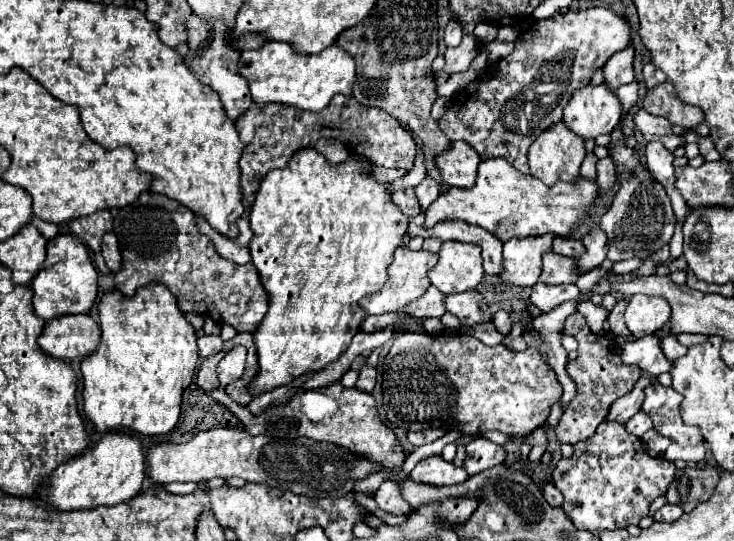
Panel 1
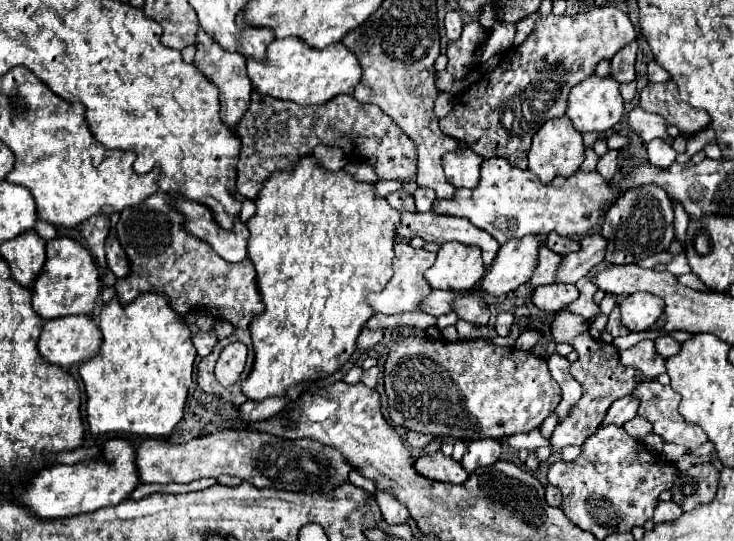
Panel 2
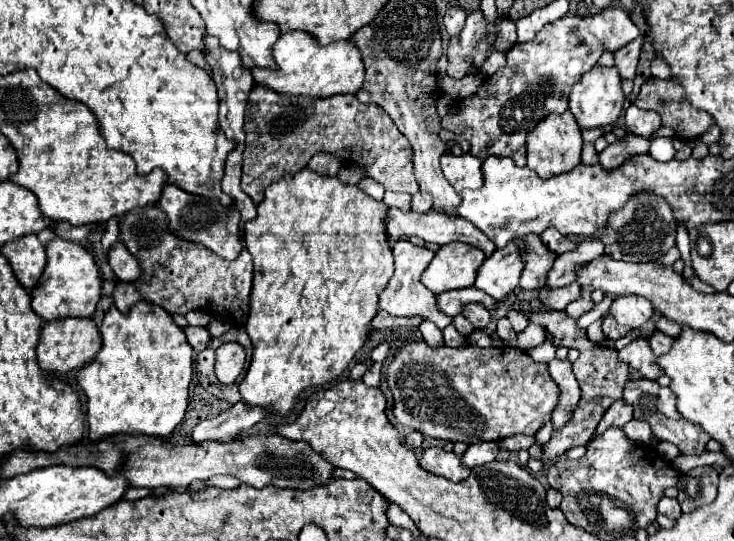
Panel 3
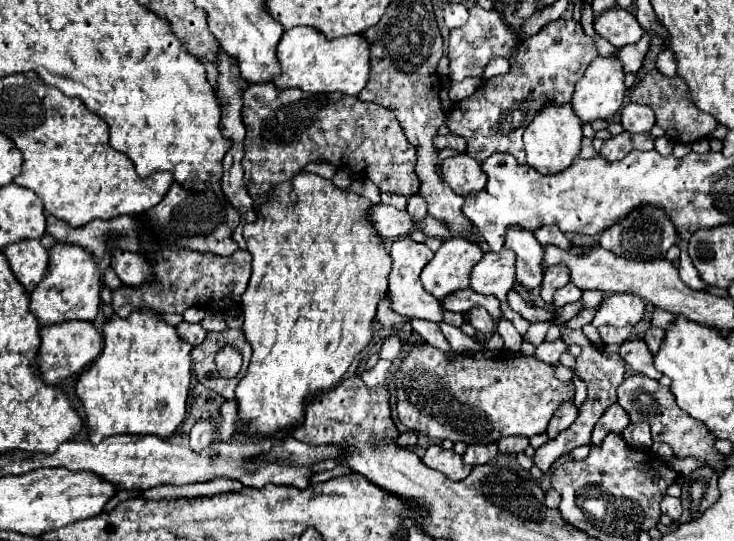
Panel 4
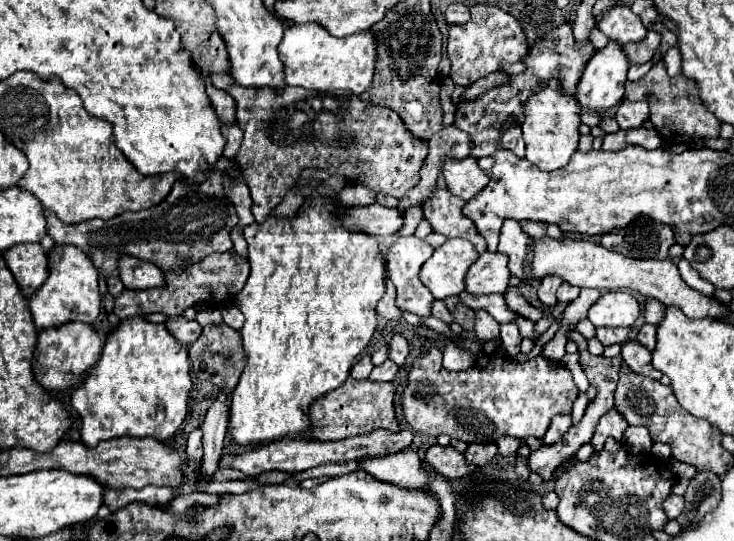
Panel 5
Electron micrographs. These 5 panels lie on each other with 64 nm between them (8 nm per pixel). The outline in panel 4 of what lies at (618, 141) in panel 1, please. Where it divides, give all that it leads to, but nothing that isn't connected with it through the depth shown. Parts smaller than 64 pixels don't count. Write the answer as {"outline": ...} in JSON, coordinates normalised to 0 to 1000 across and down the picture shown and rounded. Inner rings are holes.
{"outline":[[[877,384],[877,388],[864,388],[850,410],[831,418],[820,436],[817,436],[817,455],[823,462],[831,462],[842,473],[858,477],[858,481],[896,481],[896,477],[907,477],[907,466],[913,455],[918,455],[924,447],[924,433],[916,418],[916,410],[910,410],[910,403],[905,403],[905,396],[899,396],[899,388],[894,384]]]}

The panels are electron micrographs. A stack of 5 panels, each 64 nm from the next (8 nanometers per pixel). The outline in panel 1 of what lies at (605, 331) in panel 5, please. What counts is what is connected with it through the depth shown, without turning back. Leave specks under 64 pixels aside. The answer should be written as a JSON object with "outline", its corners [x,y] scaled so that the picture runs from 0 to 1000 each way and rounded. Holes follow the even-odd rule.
{"outline":[[[845,555],[845,558],[839,558],[839,566],[834,569],[834,577],[831,577],[831,584],[828,584],[828,595],[831,595],[831,610],[834,610],[834,617],[856,617],[856,610],[853,610],[853,603],[850,603],[850,566],[853,566],[853,558],[850,555]]]}

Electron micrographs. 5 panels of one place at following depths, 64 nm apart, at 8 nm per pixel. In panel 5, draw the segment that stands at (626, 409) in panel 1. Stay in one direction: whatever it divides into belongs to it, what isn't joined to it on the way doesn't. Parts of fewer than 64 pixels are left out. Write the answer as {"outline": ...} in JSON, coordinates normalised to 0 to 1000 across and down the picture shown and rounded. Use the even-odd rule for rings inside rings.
{"outline":[[[839,758],[826,762],[826,765],[817,773],[817,780],[815,780],[812,795],[809,795],[809,810],[804,813],[804,821],[809,824],[809,835],[812,835],[812,839],[820,835],[823,817],[826,817],[828,810],[837,810],[839,817],[845,817],[853,787],[856,787],[853,776],[850,776]]]}

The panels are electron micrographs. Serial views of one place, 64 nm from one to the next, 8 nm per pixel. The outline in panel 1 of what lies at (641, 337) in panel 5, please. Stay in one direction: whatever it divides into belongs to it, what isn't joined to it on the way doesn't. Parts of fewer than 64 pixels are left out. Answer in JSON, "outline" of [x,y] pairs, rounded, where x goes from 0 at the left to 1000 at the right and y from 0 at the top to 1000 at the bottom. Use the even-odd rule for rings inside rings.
{"outline":[[[907,621],[907,625],[902,625],[902,628],[899,628],[899,643],[902,643],[905,658],[907,658],[913,669],[921,665],[921,662],[926,662],[926,658],[932,658],[932,654],[937,651],[937,643],[929,640],[918,621]]]}

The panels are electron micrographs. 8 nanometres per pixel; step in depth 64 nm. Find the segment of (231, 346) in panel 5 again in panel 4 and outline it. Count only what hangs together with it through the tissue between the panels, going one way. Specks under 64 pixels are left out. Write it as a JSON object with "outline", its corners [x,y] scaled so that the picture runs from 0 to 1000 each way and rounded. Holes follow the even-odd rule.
{"outline":[[[308,606],[305,614],[283,614],[278,632],[264,640],[262,647],[262,669],[264,669],[264,688],[267,688],[267,699],[272,710],[278,710],[281,717],[297,725],[300,732],[305,736],[319,736],[319,717],[324,713],[327,699],[335,691],[335,677],[341,669],[341,640],[330,617],[330,610],[316,610],[316,606]],[[305,640],[316,640],[322,647],[327,647],[330,654],[330,684],[322,699],[302,699],[294,673],[292,673],[292,658],[300,643]]]}

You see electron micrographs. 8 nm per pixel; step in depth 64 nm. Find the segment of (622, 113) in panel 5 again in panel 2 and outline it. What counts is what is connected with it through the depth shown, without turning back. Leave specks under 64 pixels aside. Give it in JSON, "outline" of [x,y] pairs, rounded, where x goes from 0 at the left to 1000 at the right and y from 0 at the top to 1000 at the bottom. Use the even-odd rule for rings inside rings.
{"outline":[[[866,196],[856,211],[856,229],[877,262],[886,262],[891,255],[905,255],[905,259],[916,262],[916,255],[907,251],[907,226],[905,226],[905,218],[899,218],[899,211],[877,207]]]}

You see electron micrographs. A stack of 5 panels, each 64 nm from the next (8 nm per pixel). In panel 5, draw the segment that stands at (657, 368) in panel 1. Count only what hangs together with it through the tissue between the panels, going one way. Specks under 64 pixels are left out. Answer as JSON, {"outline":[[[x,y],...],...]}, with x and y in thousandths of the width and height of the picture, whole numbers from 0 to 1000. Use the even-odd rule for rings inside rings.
{"outline":[[[858,628],[858,632],[847,636],[847,665],[856,673],[856,680],[861,688],[883,695],[888,702],[899,702],[896,684],[886,669],[886,647],[880,647],[872,632]]]}

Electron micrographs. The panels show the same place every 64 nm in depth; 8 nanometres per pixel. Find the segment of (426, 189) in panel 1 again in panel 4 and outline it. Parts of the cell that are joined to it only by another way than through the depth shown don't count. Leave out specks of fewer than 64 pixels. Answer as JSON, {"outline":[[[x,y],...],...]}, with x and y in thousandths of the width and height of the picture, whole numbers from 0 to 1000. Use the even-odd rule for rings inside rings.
{"outline":[[[567,359],[567,362],[561,362],[559,370],[556,370],[556,381],[553,381],[553,392],[561,399],[561,407],[564,410],[569,410],[569,407],[575,407],[583,392],[580,392],[580,373],[578,373],[578,366],[572,362],[572,359]]]}

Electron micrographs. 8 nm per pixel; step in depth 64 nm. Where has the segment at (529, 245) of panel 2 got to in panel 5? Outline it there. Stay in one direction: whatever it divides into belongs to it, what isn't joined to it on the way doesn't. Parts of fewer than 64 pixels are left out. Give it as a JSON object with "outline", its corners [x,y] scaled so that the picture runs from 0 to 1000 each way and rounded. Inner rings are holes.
{"outline":[[[662,466],[657,470],[635,503],[632,525],[638,543],[687,543],[692,518],[695,518],[695,499],[692,499],[692,477],[687,470],[670,470]]]}

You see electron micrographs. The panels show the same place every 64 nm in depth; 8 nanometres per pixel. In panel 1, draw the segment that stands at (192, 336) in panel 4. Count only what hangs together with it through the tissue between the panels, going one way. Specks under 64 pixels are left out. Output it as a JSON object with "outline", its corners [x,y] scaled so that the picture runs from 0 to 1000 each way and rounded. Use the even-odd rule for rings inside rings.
{"outline":[[[270,621],[270,643],[272,643],[275,662],[289,658],[302,647],[302,625],[300,621]]]}

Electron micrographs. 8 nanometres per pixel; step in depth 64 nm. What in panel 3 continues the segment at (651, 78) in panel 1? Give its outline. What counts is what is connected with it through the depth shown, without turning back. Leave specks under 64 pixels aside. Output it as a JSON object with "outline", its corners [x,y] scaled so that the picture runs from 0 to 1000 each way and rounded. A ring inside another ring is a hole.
{"outline":[[[894,104],[891,107],[891,115],[888,115],[888,140],[902,144],[902,148],[913,148],[916,144],[913,122],[910,122],[910,115],[902,104]]]}

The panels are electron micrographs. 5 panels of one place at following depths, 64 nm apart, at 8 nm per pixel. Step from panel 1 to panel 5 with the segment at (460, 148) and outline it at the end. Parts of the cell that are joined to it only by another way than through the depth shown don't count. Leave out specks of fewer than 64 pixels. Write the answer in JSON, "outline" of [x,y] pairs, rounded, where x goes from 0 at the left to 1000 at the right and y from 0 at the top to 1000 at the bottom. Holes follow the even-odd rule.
{"outline":[[[632,292],[627,299],[610,296],[602,318],[608,329],[610,351],[619,362],[629,366],[632,373],[646,366],[665,340],[665,325],[649,307],[649,292]]]}

